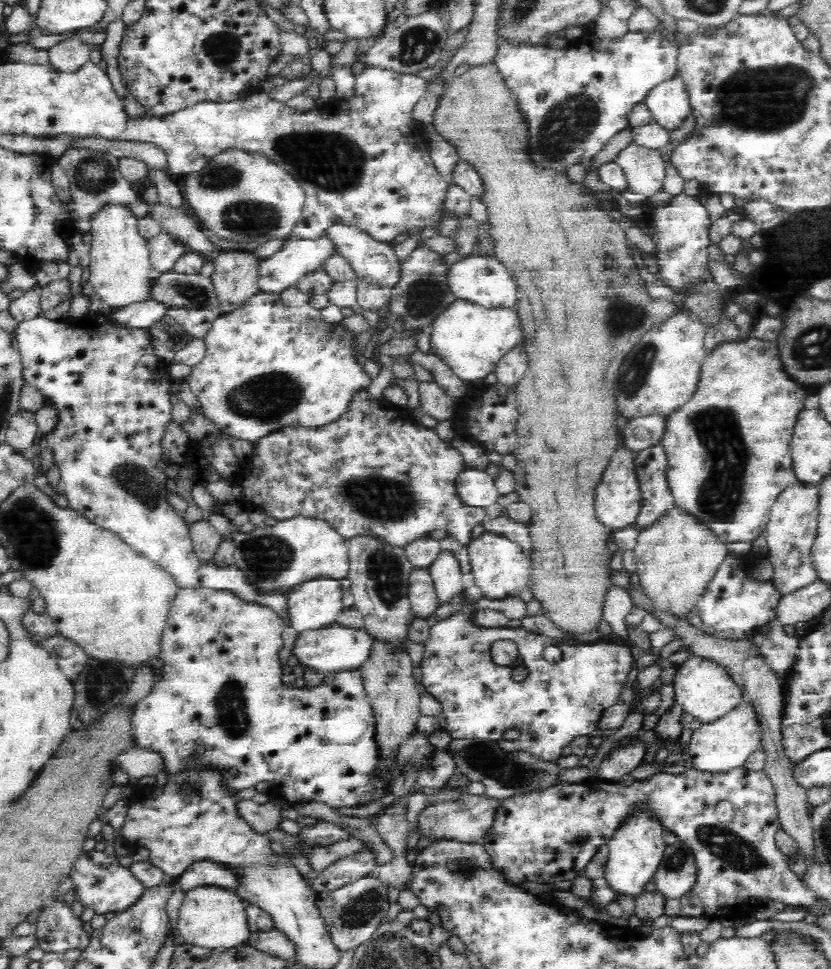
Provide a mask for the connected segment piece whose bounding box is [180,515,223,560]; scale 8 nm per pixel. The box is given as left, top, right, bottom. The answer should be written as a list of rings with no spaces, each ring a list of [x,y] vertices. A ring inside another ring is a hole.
[[[184,515],[180,517],[189,532],[196,555],[202,560],[212,559],[223,536],[214,529],[208,518],[201,521],[188,521],[188,517]]]

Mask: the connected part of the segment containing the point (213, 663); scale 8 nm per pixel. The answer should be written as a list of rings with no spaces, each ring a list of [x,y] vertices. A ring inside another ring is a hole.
[[[188,588],[180,589],[176,594],[166,618],[166,624],[162,628],[160,640],[160,650],[158,650],[158,658],[160,659],[160,680],[156,681],[150,693],[142,698],[134,708],[133,713],[133,730],[136,733],[138,745],[140,747],[148,747],[158,749],[164,755],[167,772],[178,774],[178,772],[200,772],[214,771],[220,775],[221,787],[223,790],[231,792],[237,796],[238,792],[254,788],[258,782],[269,782],[270,784],[278,784],[281,786],[283,798],[291,804],[301,802],[323,802],[324,804],[340,810],[340,808],[357,807],[375,799],[378,792],[377,783],[383,782],[381,792],[392,793],[392,788],[396,786],[396,782],[402,778],[404,772],[415,774],[415,780],[420,780],[422,774],[434,772],[436,770],[436,752],[438,749],[434,744],[430,744],[429,736],[426,732],[414,728],[412,732],[399,742],[398,748],[387,764],[384,761],[383,752],[380,751],[379,740],[376,739],[377,721],[372,705],[368,700],[363,678],[359,670],[351,670],[337,672],[326,675],[322,682],[312,688],[304,688],[301,685],[296,688],[287,688],[281,681],[281,666],[279,662],[279,651],[283,646],[282,631],[286,627],[284,621],[278,619],[268,608],[257,606],[256,604],[244,603],[244,600],[238,599],[234,594],[227,591],[208,591],[207,589]]]

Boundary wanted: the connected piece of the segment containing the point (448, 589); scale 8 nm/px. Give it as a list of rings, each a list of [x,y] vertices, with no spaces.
[[[448,551],[440,554],[428,567],[432,578],[436,605],[444,605],[453,600],[463,585],[463,577],[457,559]]]

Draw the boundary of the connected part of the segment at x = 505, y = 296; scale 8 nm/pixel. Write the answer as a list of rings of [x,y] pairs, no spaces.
[[[494,255],[461,257],[458,262],[447,265],[446,288],[456,299],[472,301],[486,308],[516,308],[517,286],[511,272]]]

